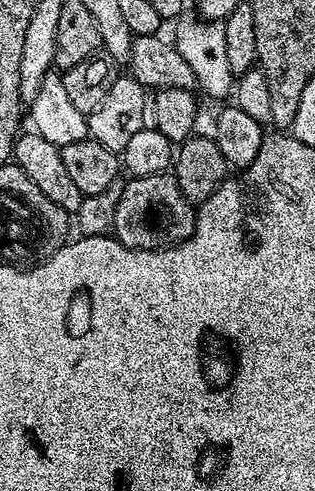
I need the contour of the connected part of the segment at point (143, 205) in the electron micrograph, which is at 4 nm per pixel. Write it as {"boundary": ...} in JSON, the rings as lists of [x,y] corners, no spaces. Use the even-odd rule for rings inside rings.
{"boundary":[[[169,172],[130,177],[127,182],[122,185],[120,203],[116,203],[116,219],[112,230],[121,245],[129,249],[164,249],[192,236],[195,206],[187,201]]]}

